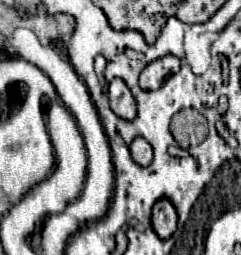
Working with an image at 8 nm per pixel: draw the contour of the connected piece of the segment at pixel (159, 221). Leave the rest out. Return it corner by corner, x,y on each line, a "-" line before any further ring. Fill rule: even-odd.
167,198
157,200
153,206
153,230
157,232
157,236
169,238
175,232
175,226
177,226
175,206

